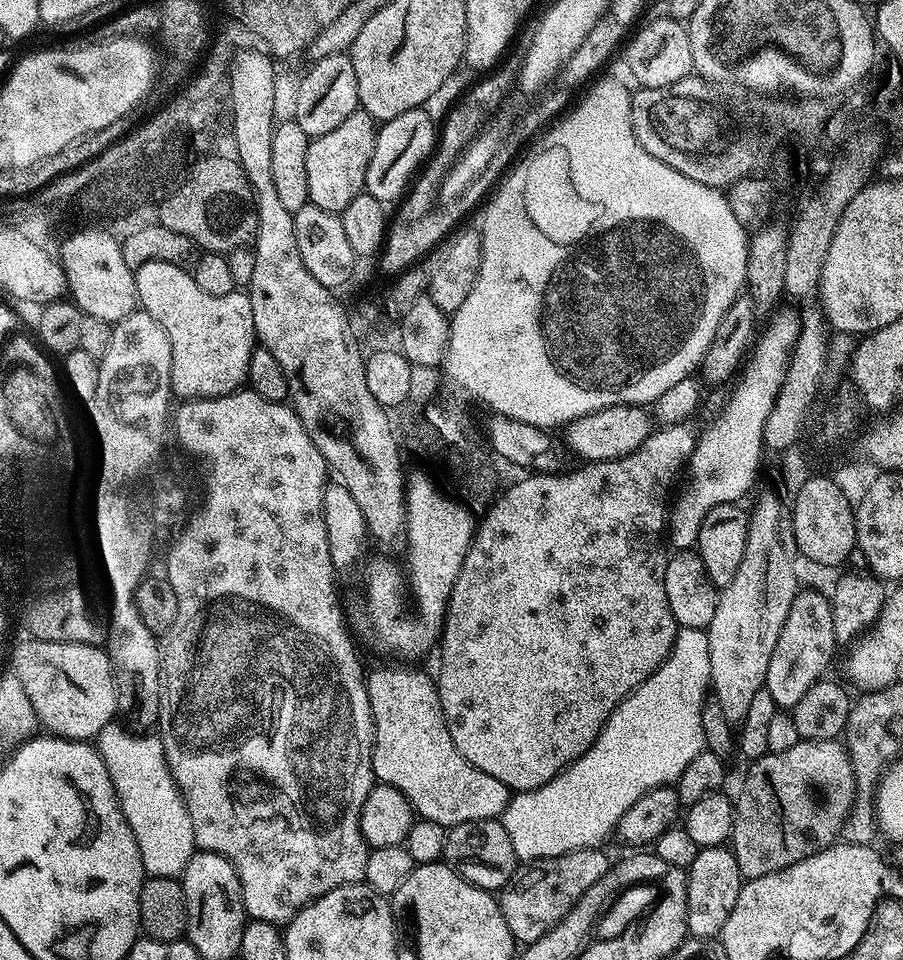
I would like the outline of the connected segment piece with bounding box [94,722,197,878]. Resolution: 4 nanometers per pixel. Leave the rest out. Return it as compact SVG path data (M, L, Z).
M119 723L107 724L94 737L96 753L110 774L122 814L138 842L145 873L148 876L179 877L190 862L192 853L197 851L197 846L188 808L164 757L164 743L159 735L133 734L123 723Z

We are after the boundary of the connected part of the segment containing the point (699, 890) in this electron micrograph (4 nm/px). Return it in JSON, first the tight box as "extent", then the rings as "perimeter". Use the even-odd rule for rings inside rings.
{"extent":[686,847,742,940],"perimeter":[[[731,847],[701,848],[694,862],[686,869],[688,885],[686,886],[686,922],[689,937],[698,940],[710,940],[719,937],[726,926],[726,918],[730,918],[730,910],[734,910],[734,902],[738,902],[742,877],[738,870],[738,862],[734,858]]]}

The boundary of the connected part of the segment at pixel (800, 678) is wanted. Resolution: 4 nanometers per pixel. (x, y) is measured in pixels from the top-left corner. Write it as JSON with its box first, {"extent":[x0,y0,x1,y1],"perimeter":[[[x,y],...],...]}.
{"extent":[764,591,838,710],"perimeter":[[[797,591],[790,614],[782,626],[782,634],[778,634],[774,654],[770,654],[770,666],[764,679],[764,687],[770,690],[776,705],[784,710],[792,709],[798,698],[802,698],[802,694],[827,673],[824,671],[836,647],[838,641],[834,634],[831,599],[825,593],[823,596],[820,592]]]}

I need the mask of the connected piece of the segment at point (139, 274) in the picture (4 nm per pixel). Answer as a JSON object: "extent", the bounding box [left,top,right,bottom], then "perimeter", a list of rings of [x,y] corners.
{"extent":[135,261,258,398],"perimeter":[[[149,261],[135,269],[136,274],[136,290],[138,293],[138,304],[143,311],[151,313],[160,325],[166,330],[170,338],[170,350],[172,351],[172,388],[179,391],[183,398],[211,398],[214,396],[229,396],[232,392],[241,391],[249,383],[249,372],[251,370],[252,351],[258,346],[256,338],[256,327],[254,326],[254,310],[250,298],[243,291],[237,290],[226,294],[225,296],[215,296],[214,294],[206,294],[206,290],[202,290],[198,286],[198,282],[192,277],[191,271],[187,268],[181,268],[178,265],[172,265],[166,261]]]}

